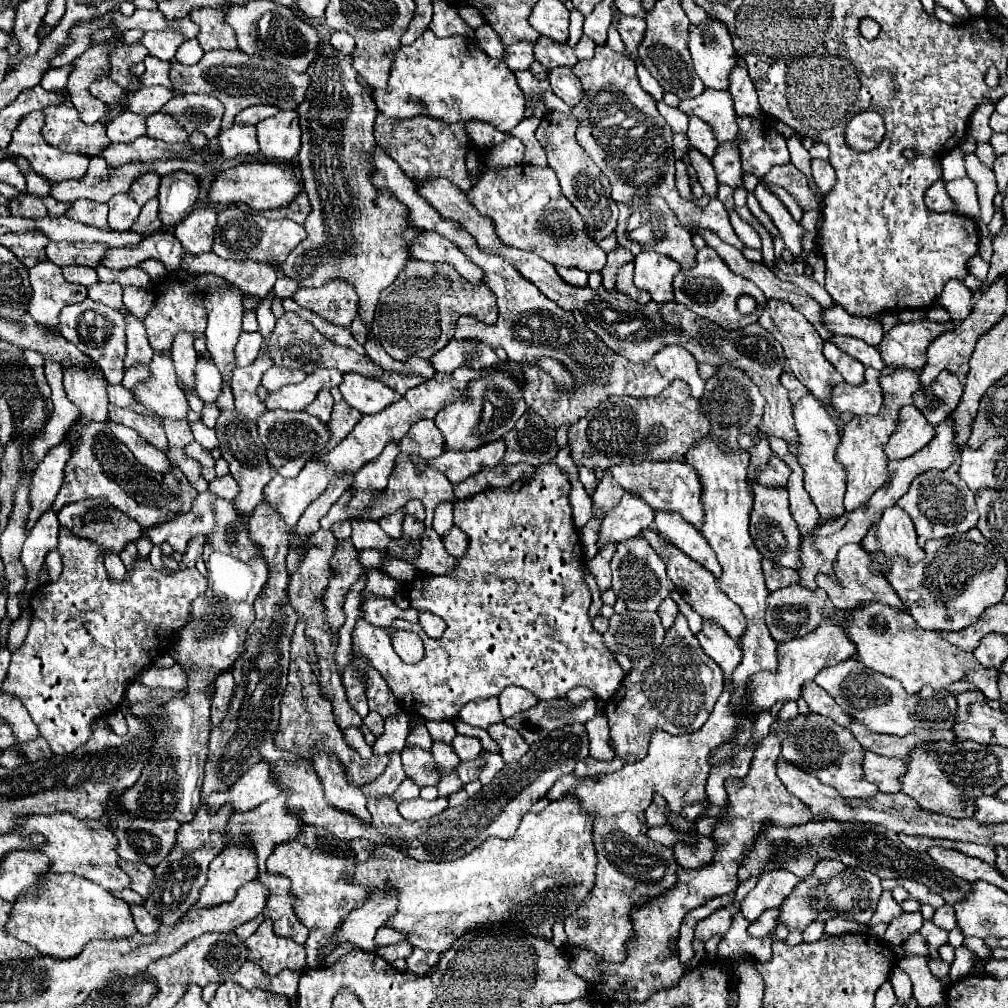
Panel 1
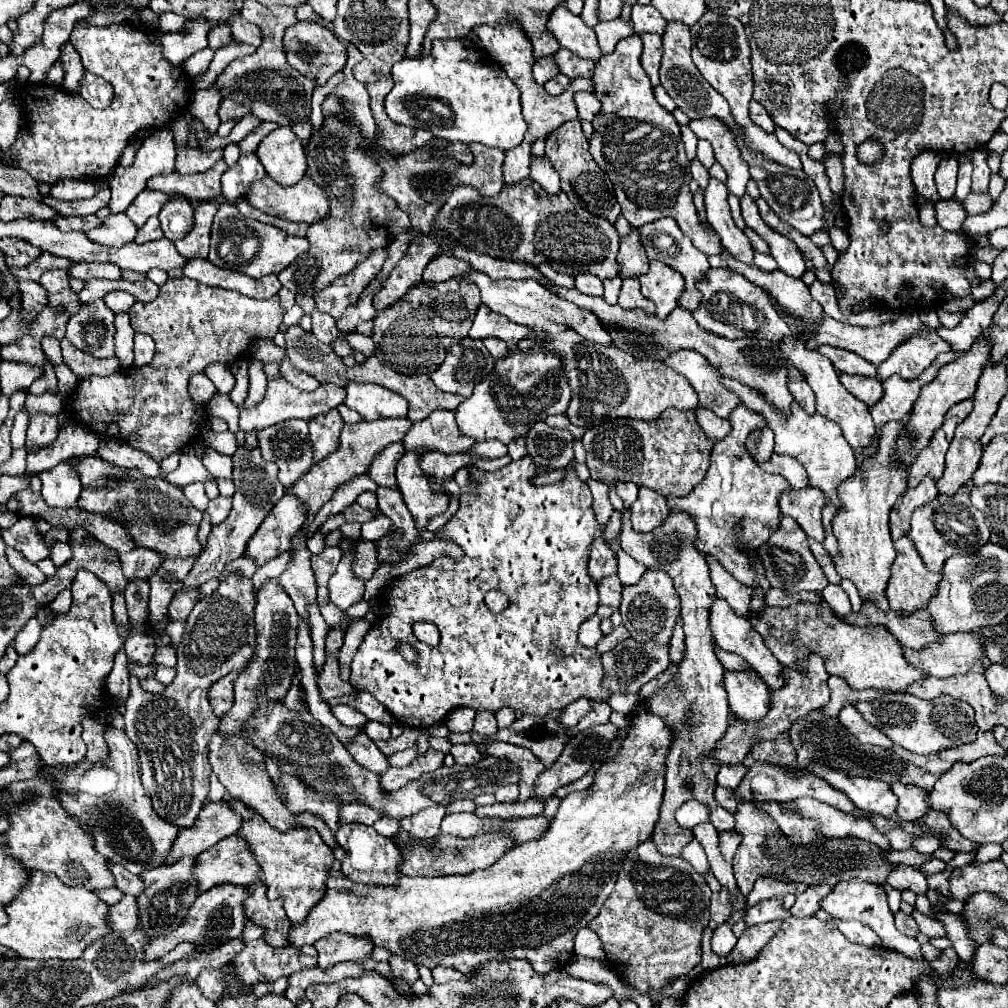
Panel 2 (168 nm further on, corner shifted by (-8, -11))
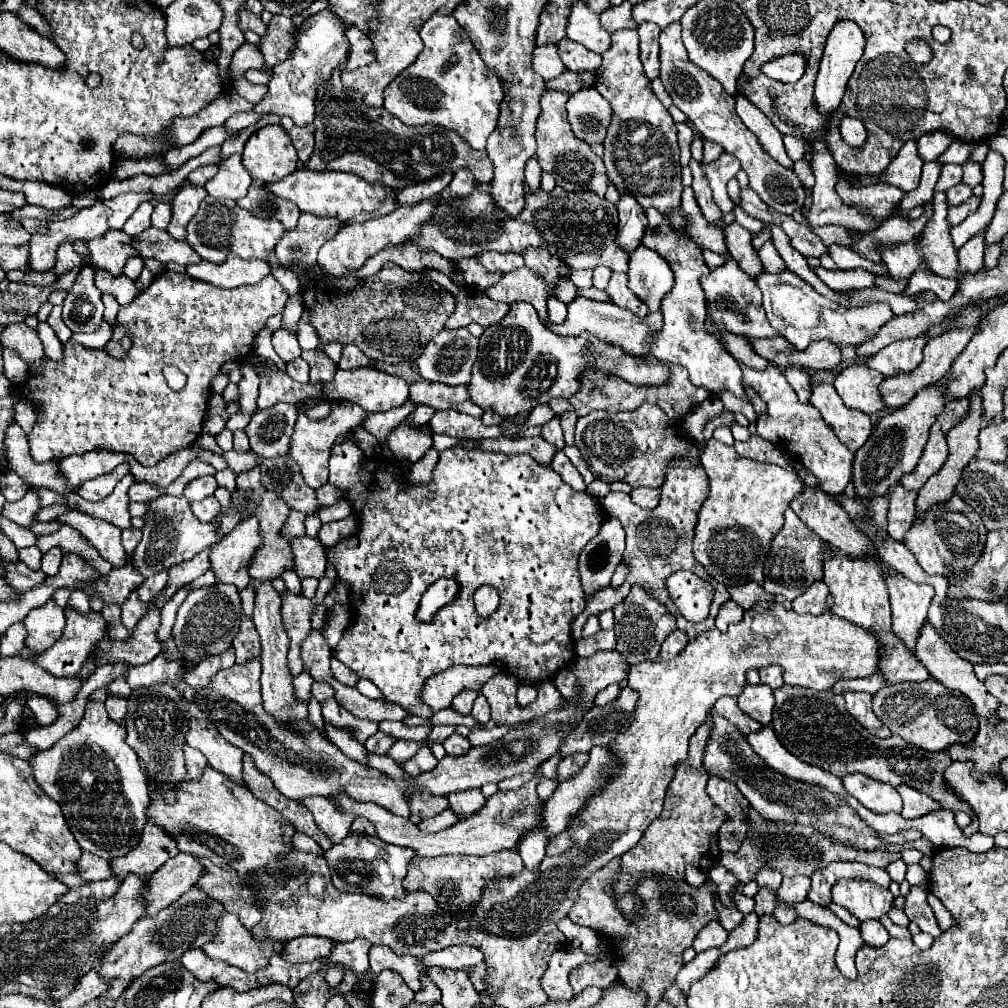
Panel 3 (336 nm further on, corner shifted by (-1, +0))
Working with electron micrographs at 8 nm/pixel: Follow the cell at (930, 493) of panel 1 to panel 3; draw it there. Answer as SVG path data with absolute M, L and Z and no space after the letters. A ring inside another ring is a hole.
M955 495L947 503L933 505L925 519L921 519L919 523L915 521L913 527L907 531L903 543L913 551L925 573L961 579L963 575L957 573L973 567L975 561L981 557L987 541L985 535L987 529L979 513L973 513L973 509L969 509L969 505L965 505L965 501Z

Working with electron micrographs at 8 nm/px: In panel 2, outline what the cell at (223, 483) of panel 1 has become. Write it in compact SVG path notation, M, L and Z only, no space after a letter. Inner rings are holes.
M218 496L214 500L210 500L208 504L208 514L212 518L212 524L220 524L228 518L228 512L232 510L232 498L226 496Z

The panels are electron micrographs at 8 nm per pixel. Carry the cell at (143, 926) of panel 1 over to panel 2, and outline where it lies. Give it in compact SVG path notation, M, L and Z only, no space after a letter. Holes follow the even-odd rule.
M124 896L118 904L110 906L110 926L118 932L134 932L140 930L140 916L136 908L136 898Z

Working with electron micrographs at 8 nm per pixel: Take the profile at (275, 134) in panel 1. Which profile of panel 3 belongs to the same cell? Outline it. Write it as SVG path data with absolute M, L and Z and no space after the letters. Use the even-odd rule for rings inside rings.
M267 125L245 143L243 165L253 179L275 183L297 169L297 153L289 135L279 125Z

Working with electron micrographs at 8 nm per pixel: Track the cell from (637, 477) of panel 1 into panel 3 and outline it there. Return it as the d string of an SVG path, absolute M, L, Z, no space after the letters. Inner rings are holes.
M717 439L707 441L701 465L709 475L711 493L701 507L701 521L697 521L695 527L693 557L715 581L727 587L749 581L761 585L769 545L785 523L783 513L805 485L793 469L739 457L733 447Z

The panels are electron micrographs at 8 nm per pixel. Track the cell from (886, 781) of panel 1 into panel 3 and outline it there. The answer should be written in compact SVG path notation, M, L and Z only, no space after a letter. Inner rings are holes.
M901 785L899 789L899 795L903 797L903 811L901 811L901 817L907 817L907 819L917 819L917 817L923 817L931 811L939 811L941 805L937 805L937 801L933 801L929 795L913 789L913 787L907 787L907 785Z

